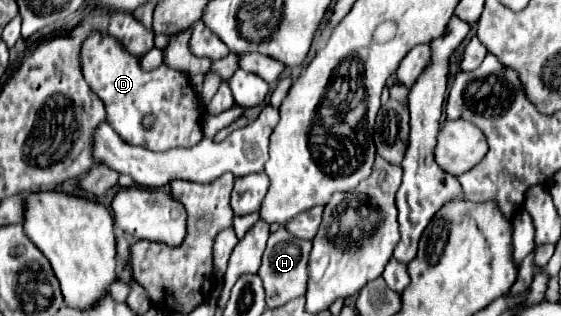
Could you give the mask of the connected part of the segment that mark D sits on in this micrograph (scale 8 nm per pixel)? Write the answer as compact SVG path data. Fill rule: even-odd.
M94 32L84 42L82 72L88 86L106 106L106 122L126 144L160 152L194 146L204 138L200 128L200 102L188 84L186 74L164 64L156 70L144 72L138 56L124 52L124 48L112 40L112 36L100 32ZM150 112L156 112L156 126L152 130L144 130L142 118Z

